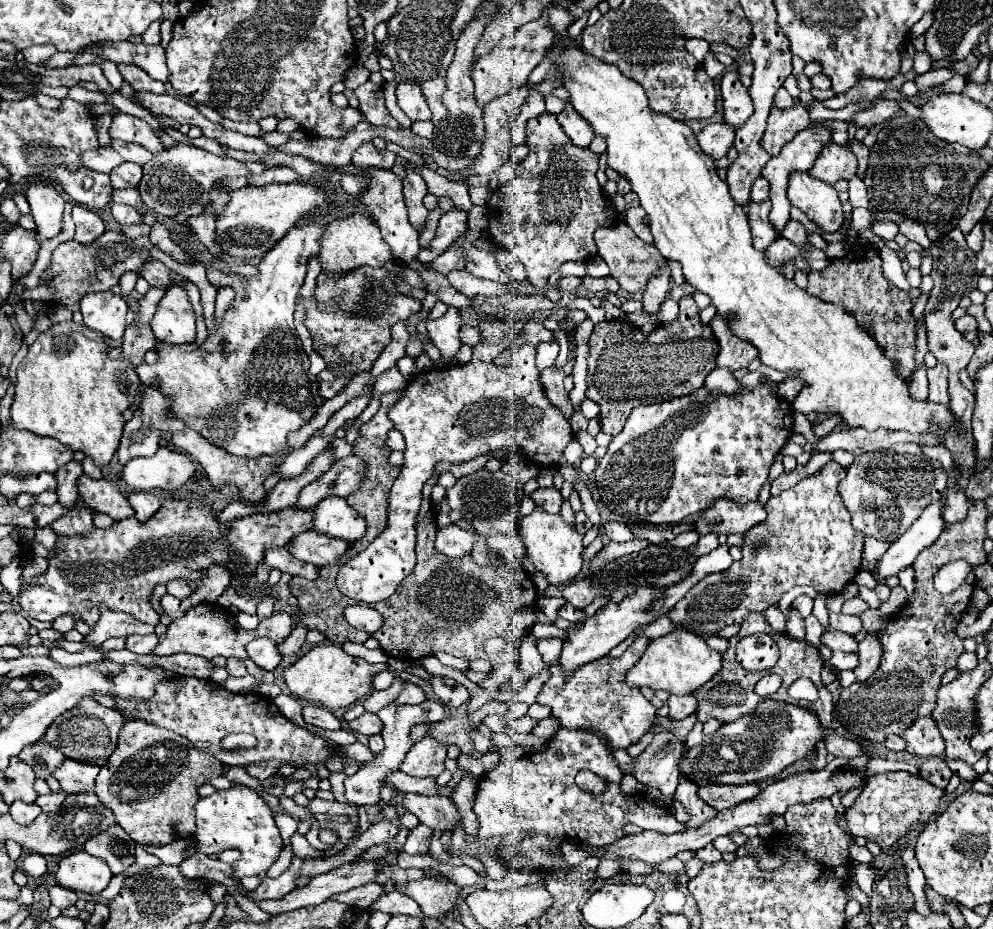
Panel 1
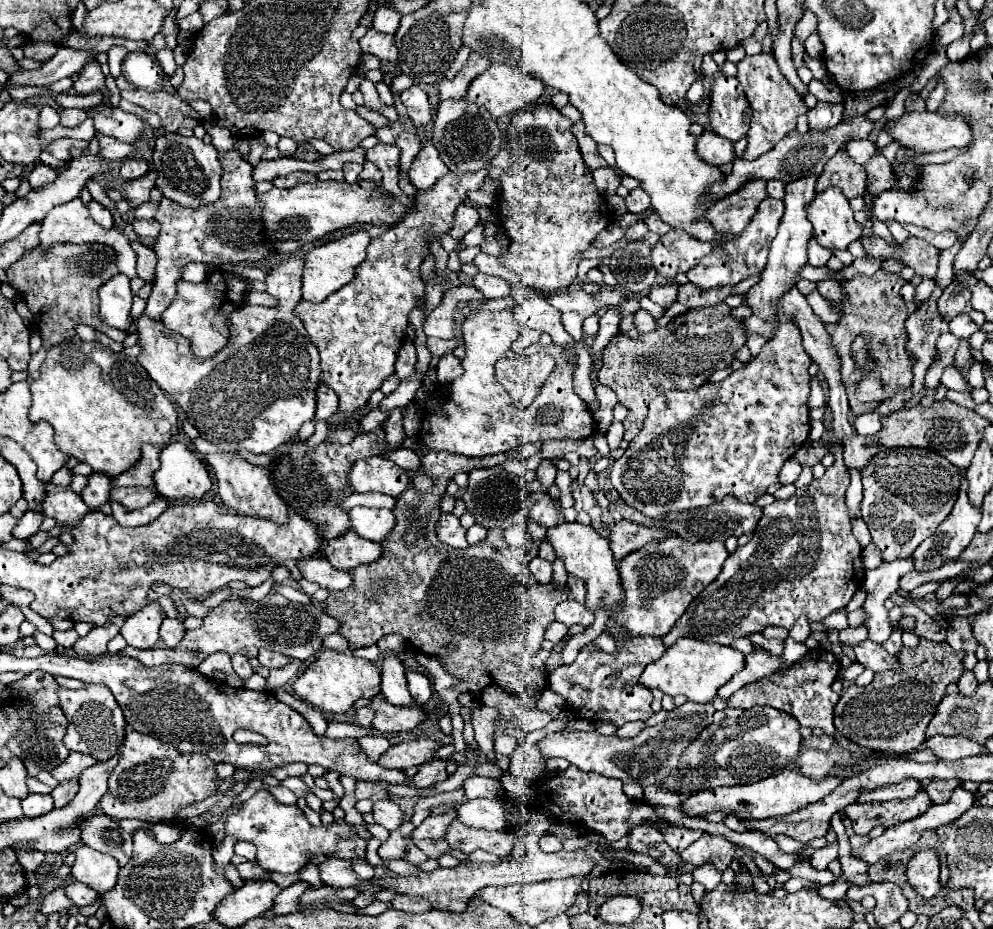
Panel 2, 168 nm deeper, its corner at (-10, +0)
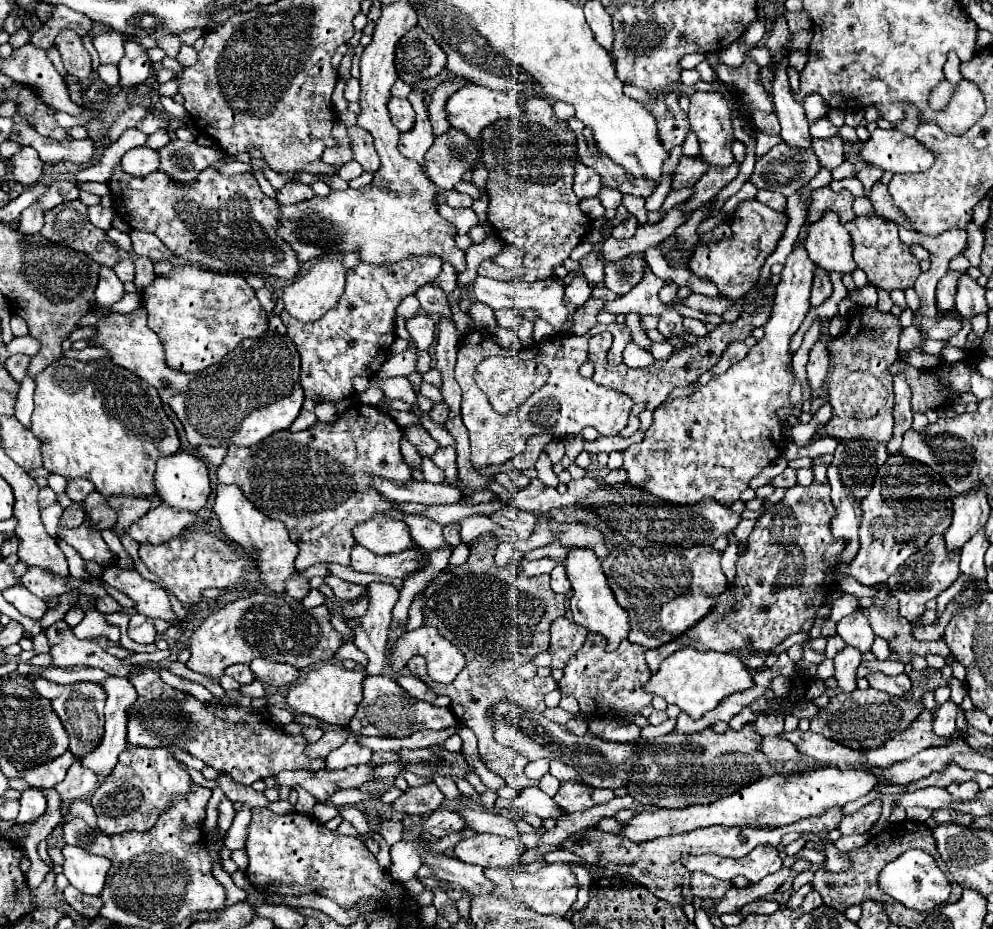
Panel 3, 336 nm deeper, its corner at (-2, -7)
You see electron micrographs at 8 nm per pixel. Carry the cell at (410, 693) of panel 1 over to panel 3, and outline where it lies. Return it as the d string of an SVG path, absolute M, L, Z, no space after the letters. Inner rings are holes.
M406 675L406 677L398 677L398 683L416 699L420 701L434 701L436 699L436 693L418 677L414 675Z

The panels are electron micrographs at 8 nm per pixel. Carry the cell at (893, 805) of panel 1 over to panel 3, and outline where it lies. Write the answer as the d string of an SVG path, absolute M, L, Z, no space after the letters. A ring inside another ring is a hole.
M876 799L876 801L872 801L870 805L862 807L860 811L856 811L856 813L852 813L852 815L844 817L844 819L840 821L838 829L840 829L840 833L842 833L842 835L868 833L868 831L870 831L870 827L878 821L880 811L882 811L882 803Z

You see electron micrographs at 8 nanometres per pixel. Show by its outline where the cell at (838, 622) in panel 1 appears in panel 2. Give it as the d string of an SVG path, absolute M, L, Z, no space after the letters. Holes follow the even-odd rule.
M864 624L862 626L858 626L858 628L844 628L844 630L840 630L840 640L844 642L844 644L848 644L848 646L852 646L852 644L858 644L858 642L862 642L862 640L866 640L868 638L868 628L864 628Z

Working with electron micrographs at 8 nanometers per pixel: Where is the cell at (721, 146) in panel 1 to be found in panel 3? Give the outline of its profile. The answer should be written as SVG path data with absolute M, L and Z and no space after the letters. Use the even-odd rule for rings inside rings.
M682 157L676 167L676 173L672 177L672 189L678 191L688 185L694 185L700 179L700 175L704 175L704 173L706 173L704 161L700 161L698 157Z

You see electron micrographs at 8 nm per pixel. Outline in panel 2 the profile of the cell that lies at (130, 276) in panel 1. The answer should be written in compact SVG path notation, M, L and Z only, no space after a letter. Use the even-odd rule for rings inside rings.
M74 198L72 202L66 202L62 206L52 208L52 212L48 212L48 216L40 224L42 224L42 228L40 228L40 244L38 246L42 250L48 250L52 244L58 244L58 242L74 242L74 244L100 242L100 244L108 244L118 252L118 270L122 274L126 274L128 278L136 278L136 252L130 248L130 240L122 232L118 232L116 228L106 230L106 228L98 226L90 218L88 208L80 202L80 198Z

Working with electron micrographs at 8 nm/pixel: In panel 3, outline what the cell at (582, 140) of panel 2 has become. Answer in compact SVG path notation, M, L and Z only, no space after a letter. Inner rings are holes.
M576 161L576 175L574 175L574 193L580 201L588 199L588 197L596 197L600 193L602 181L600 175L596 175L596 171L592 171L590 167L584 167L580 161Z

